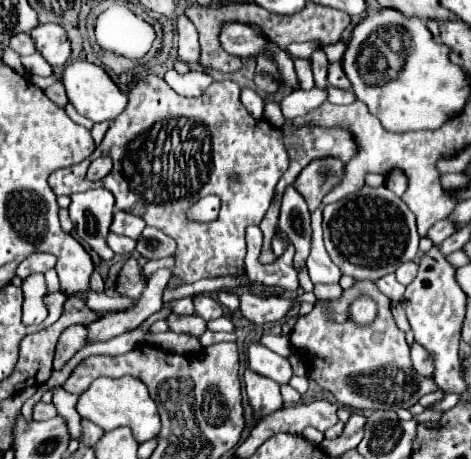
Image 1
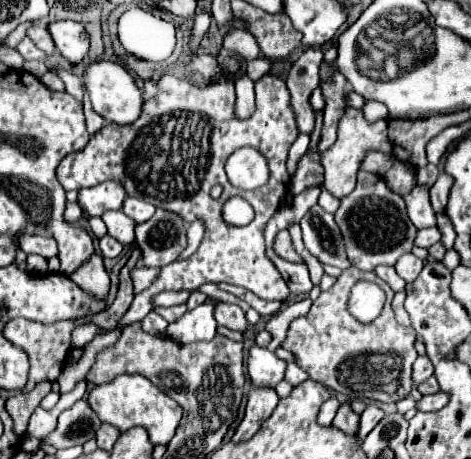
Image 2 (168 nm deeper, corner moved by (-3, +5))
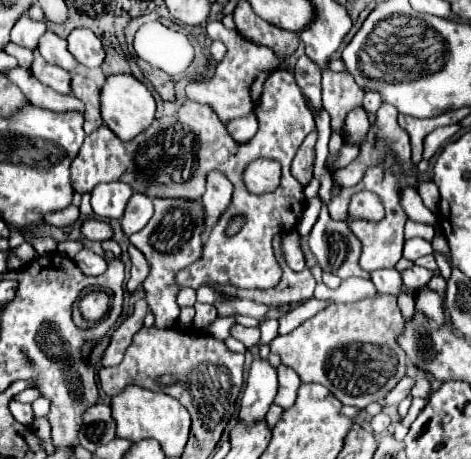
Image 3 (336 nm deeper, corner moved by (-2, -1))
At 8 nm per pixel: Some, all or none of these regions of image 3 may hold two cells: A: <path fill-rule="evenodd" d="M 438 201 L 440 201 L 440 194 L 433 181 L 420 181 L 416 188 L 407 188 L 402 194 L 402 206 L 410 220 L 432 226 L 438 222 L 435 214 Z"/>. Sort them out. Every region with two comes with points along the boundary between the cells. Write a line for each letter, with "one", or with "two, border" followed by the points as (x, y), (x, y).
A: two, border (416, 188), (421, 201), (434, 212)

